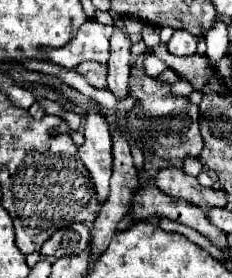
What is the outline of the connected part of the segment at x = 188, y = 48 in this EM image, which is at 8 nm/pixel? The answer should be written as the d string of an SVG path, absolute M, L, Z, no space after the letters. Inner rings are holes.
M176 30L168 42L168 52L176 56L190 56L196 52L196 44L198 40L192 34L184 30Z

